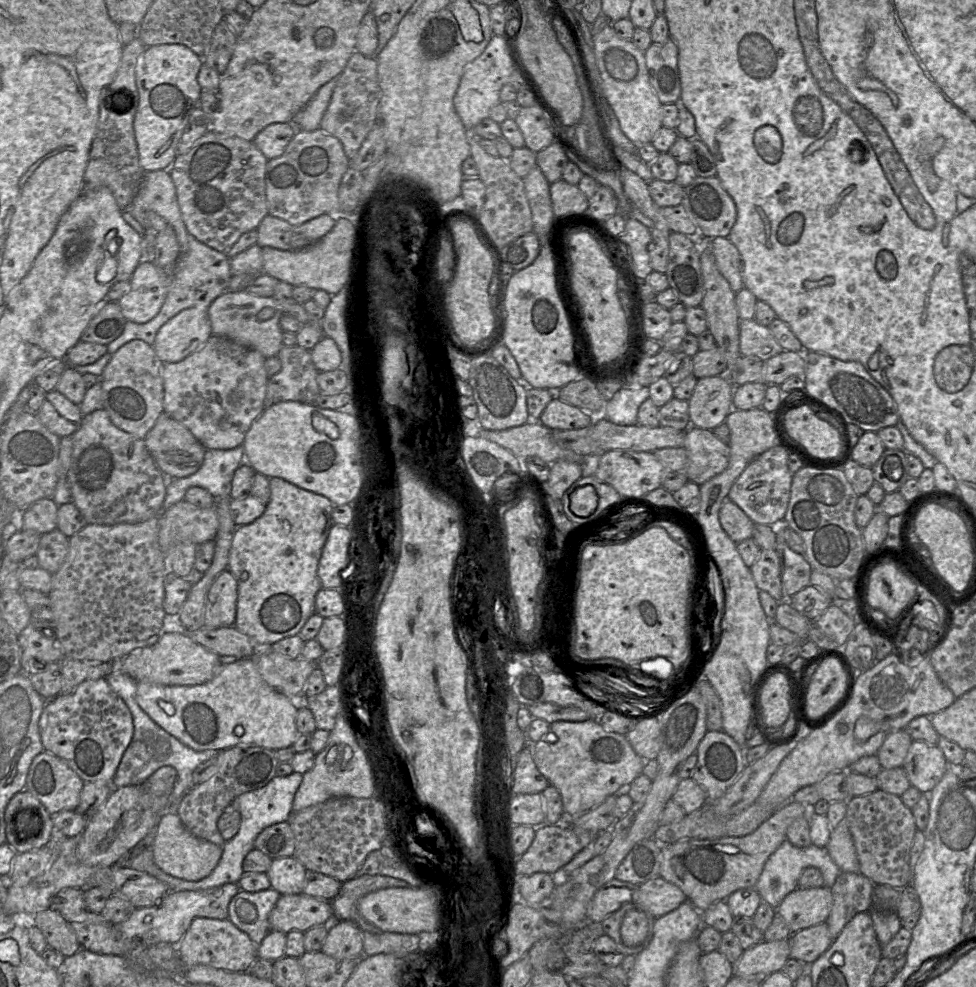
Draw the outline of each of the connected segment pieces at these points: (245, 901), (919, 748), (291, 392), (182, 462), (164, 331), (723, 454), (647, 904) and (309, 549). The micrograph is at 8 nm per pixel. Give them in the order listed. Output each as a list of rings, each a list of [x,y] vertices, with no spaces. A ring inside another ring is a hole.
[[[271,887],[258,892],[240,889],[228,905],[228,919],[259,945],[272,931],[269,914],[280,896]]]
[[[915,740],[902,765],[910,784],[928,795],[940,782],[948,766],[948,761],[937,745]]]
[[[298,345],[283,346],[277,356],[281,369],[268,379],[264,408],[282,401],[316,406],[321,391],[317,383],[319,371],[313,364],[311,350]]]
[[[164,412],[148,432],[144,443],[168,479],[185,478],[196,473],[207,450],[186,427]]]
[[[187,308],[159,329],[153,348],[163,364],[176,363],[197,351],[212,335],[208,310]]]
[[[691,426],[685,432],[683,447],[687,451],[684,473],[689,481],[702,485],[728,466],[730,448],[718,439],[713,430]]]
[[[660,876],[640,884],[632,897],[632,902],[639,904],[655,918],[675,910],[687,900],[678,886]]]
[[[268,477],[271,489],[264,513],[248,525],[236,527],[228,558],[228,570],[237,582],[237,606],[234,627],[259,647],[297,635],[315,611],[315,596],[322,588],[320,564],[326,540],[333,526],[334,505],[323,495],[302,489],[278,477]]]

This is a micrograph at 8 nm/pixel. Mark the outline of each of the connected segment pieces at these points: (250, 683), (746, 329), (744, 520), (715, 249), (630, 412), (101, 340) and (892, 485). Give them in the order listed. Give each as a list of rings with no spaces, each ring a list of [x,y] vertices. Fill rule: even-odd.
[[[251,658],[221,664],[218,673],[200,685],[139,682],[136,701],[156,724],[197,751],[221,751],[236,745],[279,750],[292,746],[299,735],[296,728],[299,702],[269,686]]]
[[[754,319],[741,320],[739,349],[741,355],[758,357],[762,361],[767,361],[784,351],[768,326],[763,326]]]
[[[726,499],[720,508],[719,521],[733,542],[739,543],[752,538],[754,523],[729,499]]]
[[[728,237],[712,238],[709,240],[709,245],[719,271],[728,281],[731,289],[737,293],[744,288],[742,260],[738,249]]]
[[[623,386],[611,400],[606,403],[601,417],[617,425],[635,425],[638,409],[649,398],[647,386]]]
[[[106,301],[87,325],[80,341],[107,346],[122,334],[126,321],[118,303]]]
[[[885,448],[871,469],[874,481],[886,493],[898,491],[909,478],[907,472],[907,452],[904,449]]]

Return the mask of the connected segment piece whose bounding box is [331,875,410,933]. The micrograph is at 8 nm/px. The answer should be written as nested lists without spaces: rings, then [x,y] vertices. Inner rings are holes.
[[[363,875],[350,882],[342,883],[339,893],[331,902],[332,919],[335,921],[351,921],[361,931],[382,933],[382,931],[365,920],[359,913],[359,899],[371,892],[395,887],[410,887],[405,881],[382,875]]]

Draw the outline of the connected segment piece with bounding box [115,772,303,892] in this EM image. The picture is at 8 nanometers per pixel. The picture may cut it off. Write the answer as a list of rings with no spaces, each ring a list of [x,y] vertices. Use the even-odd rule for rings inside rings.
[[[293,772],[288,776],[274,776],[265,786],[237,796],[231,804],[237,807],[241,815],[239,830],[233,838],[225,841],[222,855],[218,864],[208,876],[201,880],[186,881],[173,877],[162,871],[155,864],[151,850],[155,828],[154,831],[149,833],[143,839],[136,849],[132,850],[129,855],[123,861],[121,861],[121,863],[115,865],[128,865],[135,870],[145,872],[163,882],[168,887],[170,892],[178,892],[183,890],[205,890],[227,883],[238,883],[244,874],[242,867],[243,860],[245,856],[254,848],[254,841],[258,834],[270,825],[288,821],[292,814],[294,796],[302,782],[302,779],[303,774],[298,772]]]

